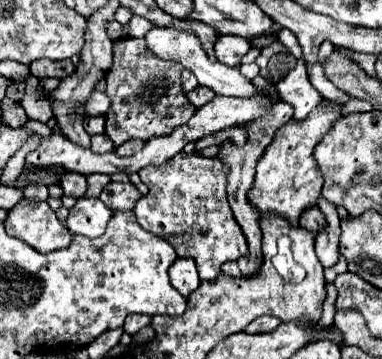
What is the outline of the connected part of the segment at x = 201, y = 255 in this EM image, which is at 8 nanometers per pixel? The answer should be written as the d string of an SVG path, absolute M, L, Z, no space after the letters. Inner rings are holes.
M181 151L165 165L141 169L139 177L149 187L149 193L133 209L139 225L165 237L179 257L191 257L197 263L201 283L215 281L223 263L245 257L247 241L229 207L227 167L219 159Z

